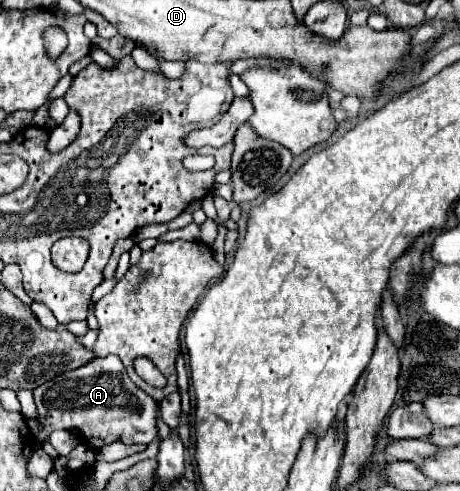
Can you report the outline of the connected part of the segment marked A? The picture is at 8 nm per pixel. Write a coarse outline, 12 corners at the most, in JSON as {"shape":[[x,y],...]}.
{"shape":[[117,355],[33,393],[37,435],[99,449],[157,437],[159,403]]}

